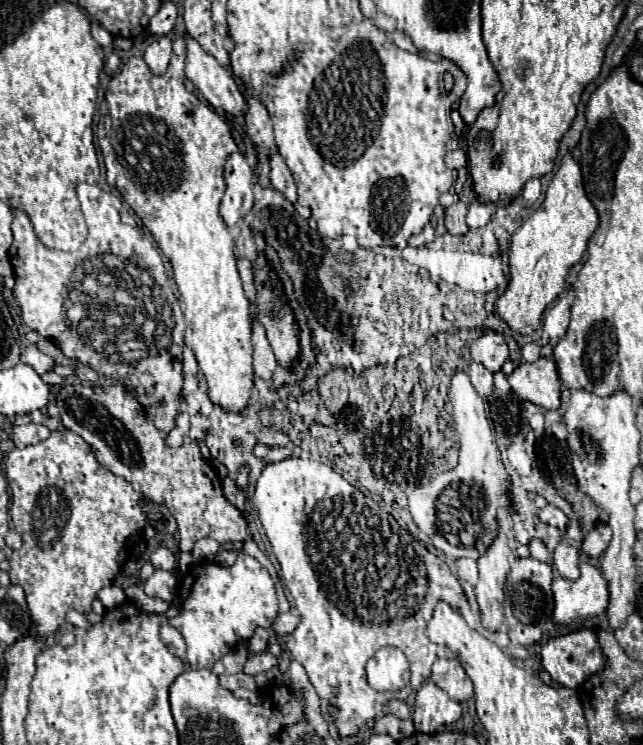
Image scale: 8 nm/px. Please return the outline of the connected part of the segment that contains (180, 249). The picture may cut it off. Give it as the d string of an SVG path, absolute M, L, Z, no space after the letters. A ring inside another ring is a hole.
M178 37L174 41L174 53L164 75L154 75L142 57L130 57L122 65L120 73L112 75L106 89L108 107L104 103L100 107L102 117L98 123L98 145L104 157L108 185L116 187L122 193L122 199L150 229L156 245L172 263L174 281L184 303L184 317L188 325L186 347L194 351L198 367L204 373L210 401L224 411L240 413L242 409L246 409L254 385L250 341L252 319L250 303L244 295L242 281L236 269L234 239L218 213L220 199L226 191L224 165L228 155L238 151L238 147L230 135L230 127L224 117L220 117L210 105L196 99L196 95L186 89L184 57L184 39Z

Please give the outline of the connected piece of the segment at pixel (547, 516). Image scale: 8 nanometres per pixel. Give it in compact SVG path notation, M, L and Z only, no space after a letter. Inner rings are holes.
M548 505L548 507L542 509L538 515L540 515L540 521L544 521L544 523L548 523L548 525L554 525L554 527L558 527L560 531L566 531L566 527L568 527L568 517L566 517L558 507L554 507L554 505Z

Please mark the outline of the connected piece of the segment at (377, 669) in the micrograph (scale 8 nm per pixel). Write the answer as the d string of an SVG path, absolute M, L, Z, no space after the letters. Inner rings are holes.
M382 647L366 663L366 681L376 691L398 691L408 685L410 671L406 655L396 647Z

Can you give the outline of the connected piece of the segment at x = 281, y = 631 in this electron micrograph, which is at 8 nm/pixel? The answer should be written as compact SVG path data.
M284 613L284 615L278 615L272 623L272 631L276 633L276 637L284 637L284 635L290 635L296 625L300 623L300 617L294 615L294 613Z

